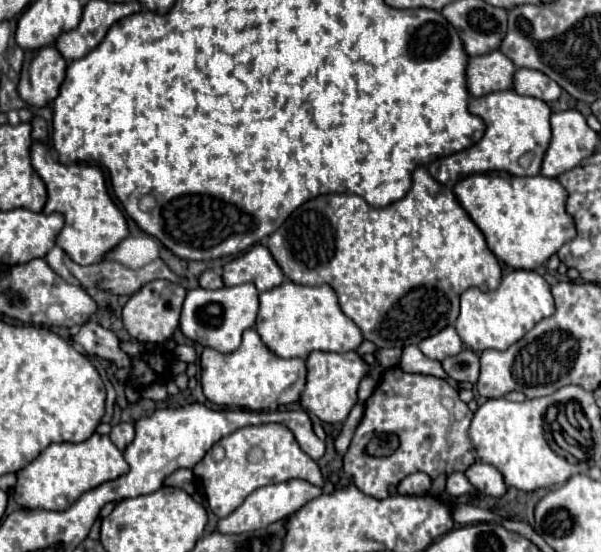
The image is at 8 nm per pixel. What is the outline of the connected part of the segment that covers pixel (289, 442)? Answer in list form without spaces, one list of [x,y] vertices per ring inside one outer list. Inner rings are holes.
[[[282,423],[250,425],[234,431],[220,439],[192,471],[202,481],[210,511],[220,519],[228,517],[252,491],[264,485],[290,479],[306,479],[314,485],[322,485],[324,481],[316,461],[300,449],[292,431]]]

